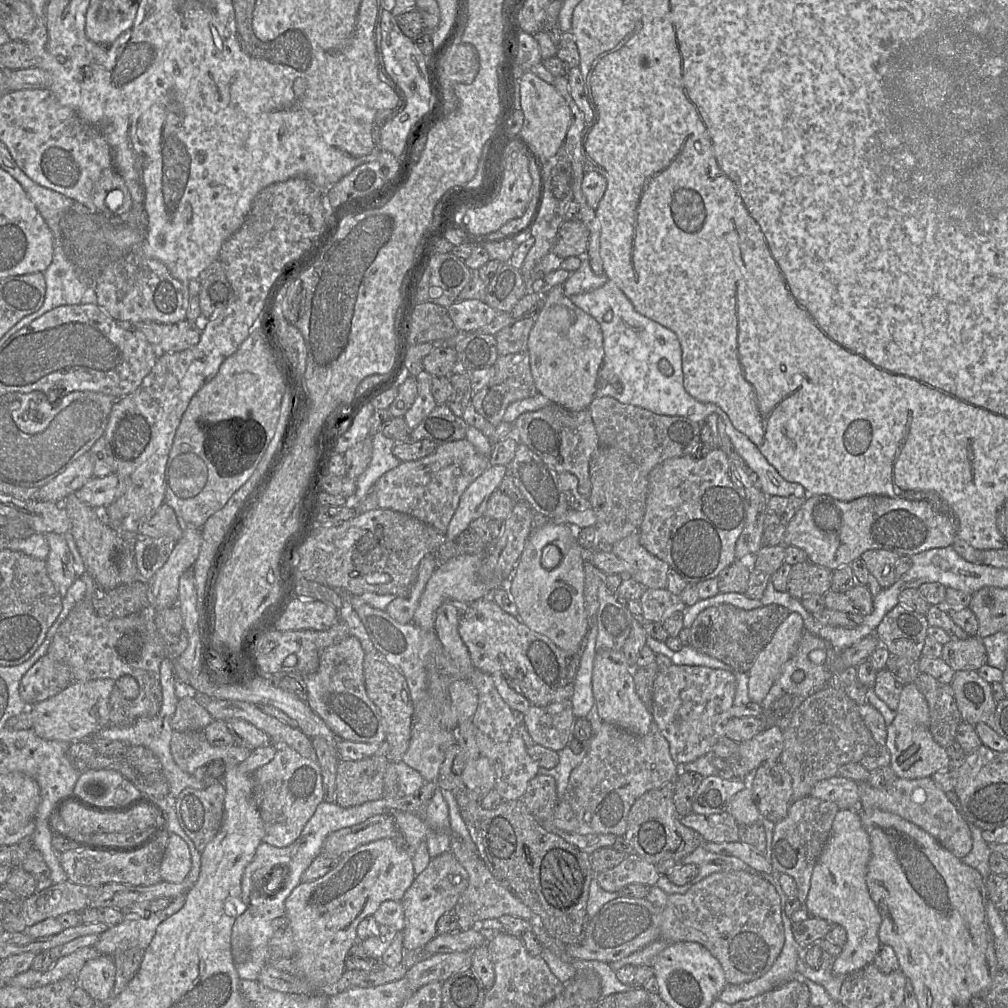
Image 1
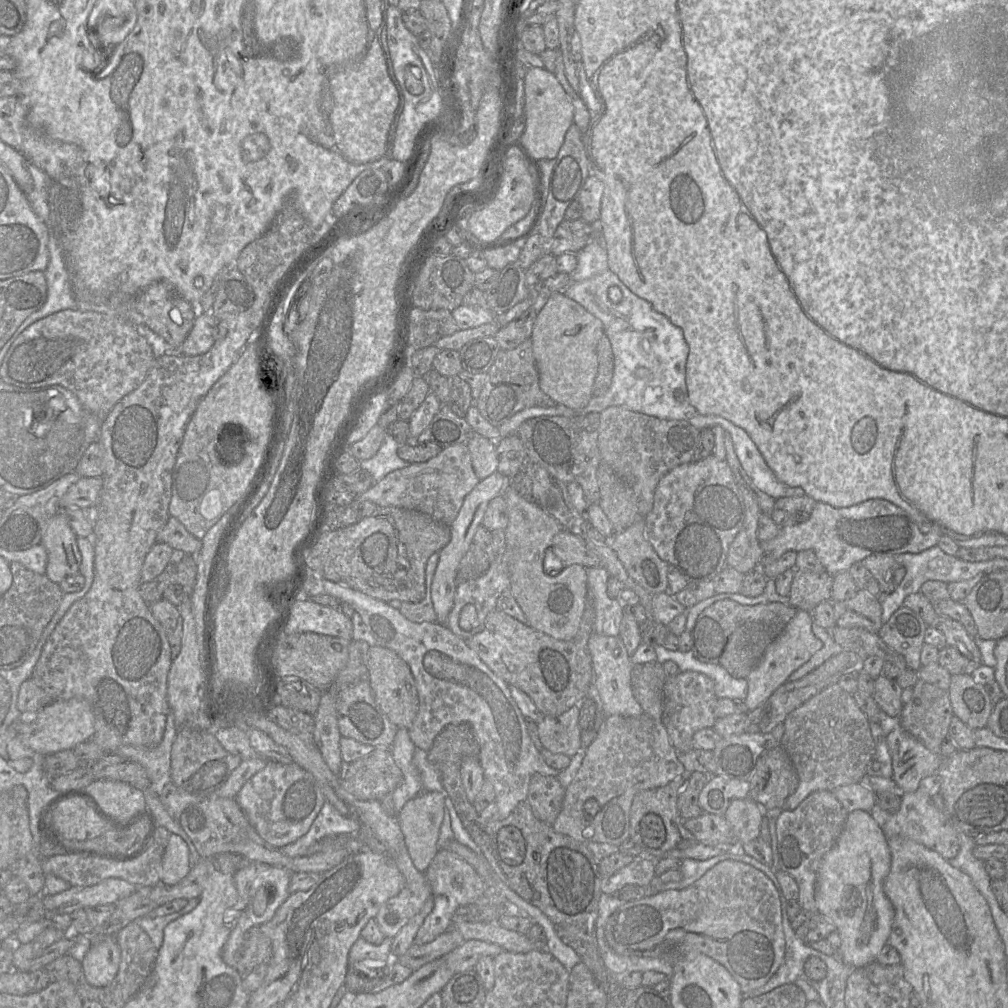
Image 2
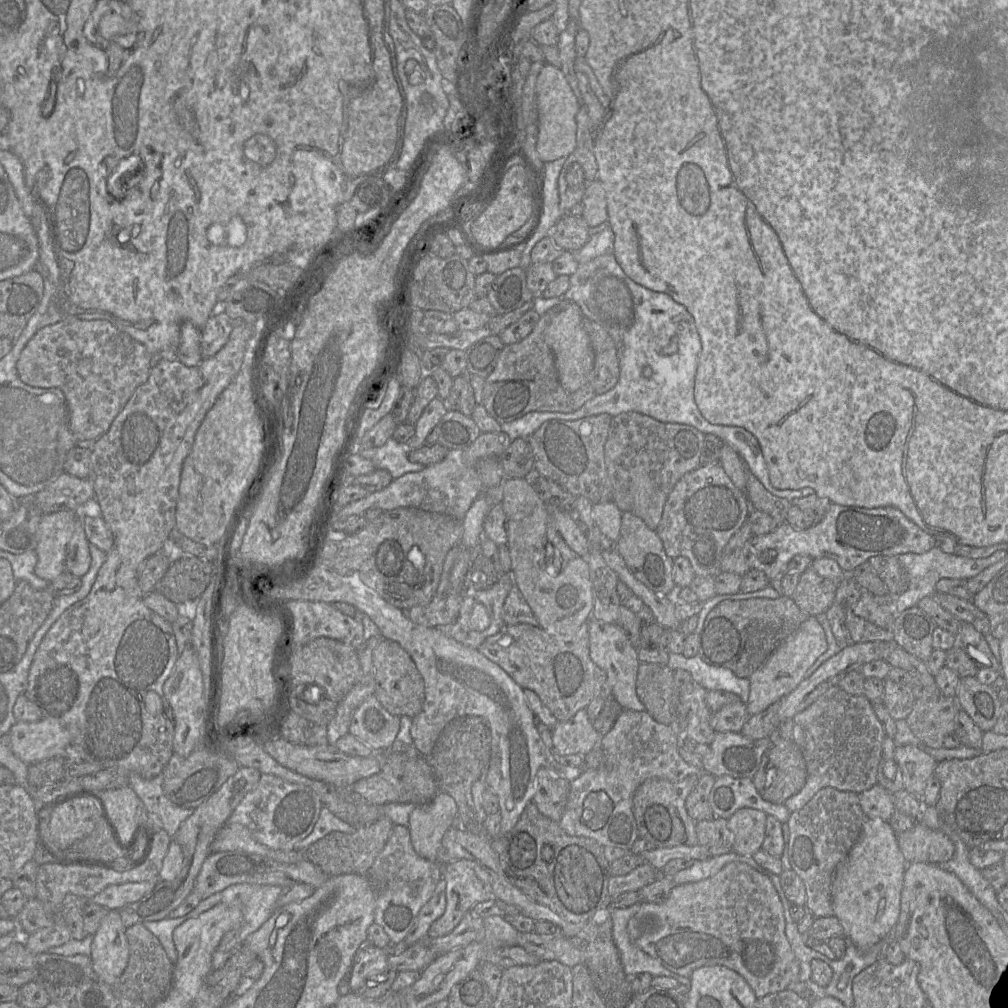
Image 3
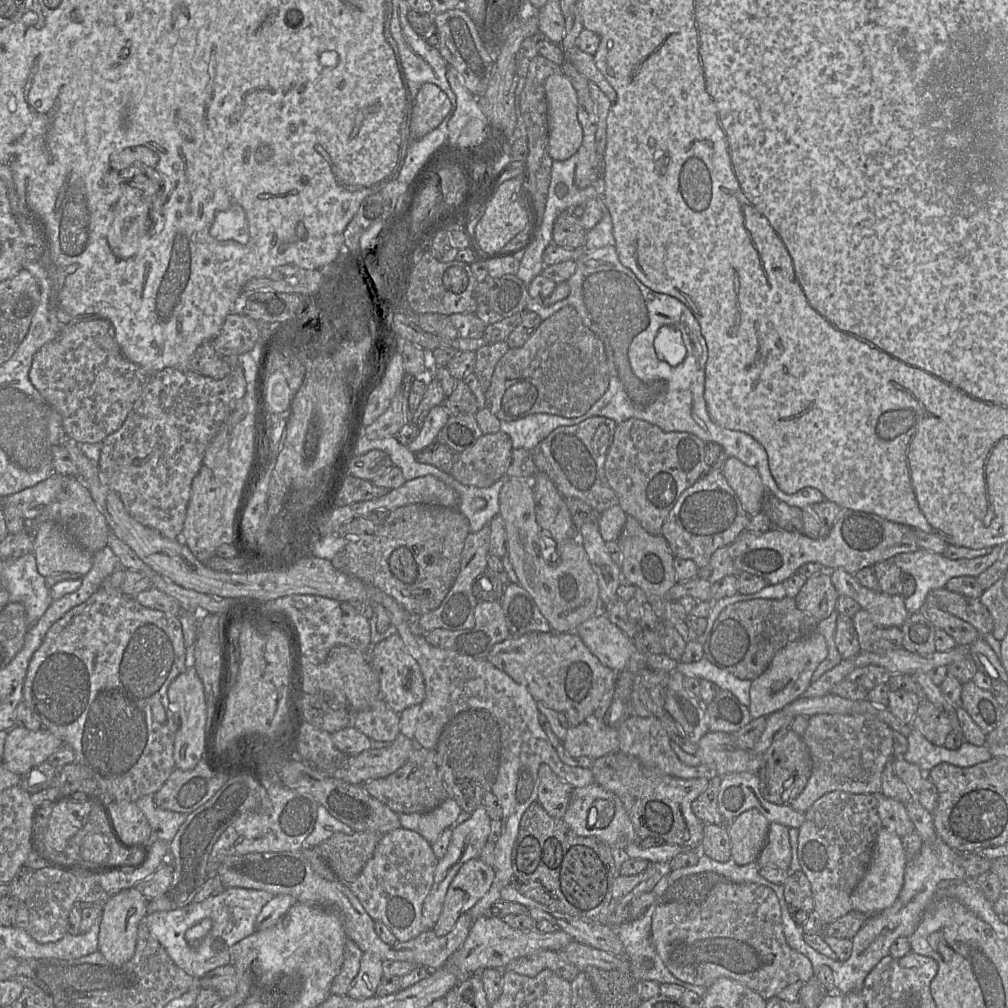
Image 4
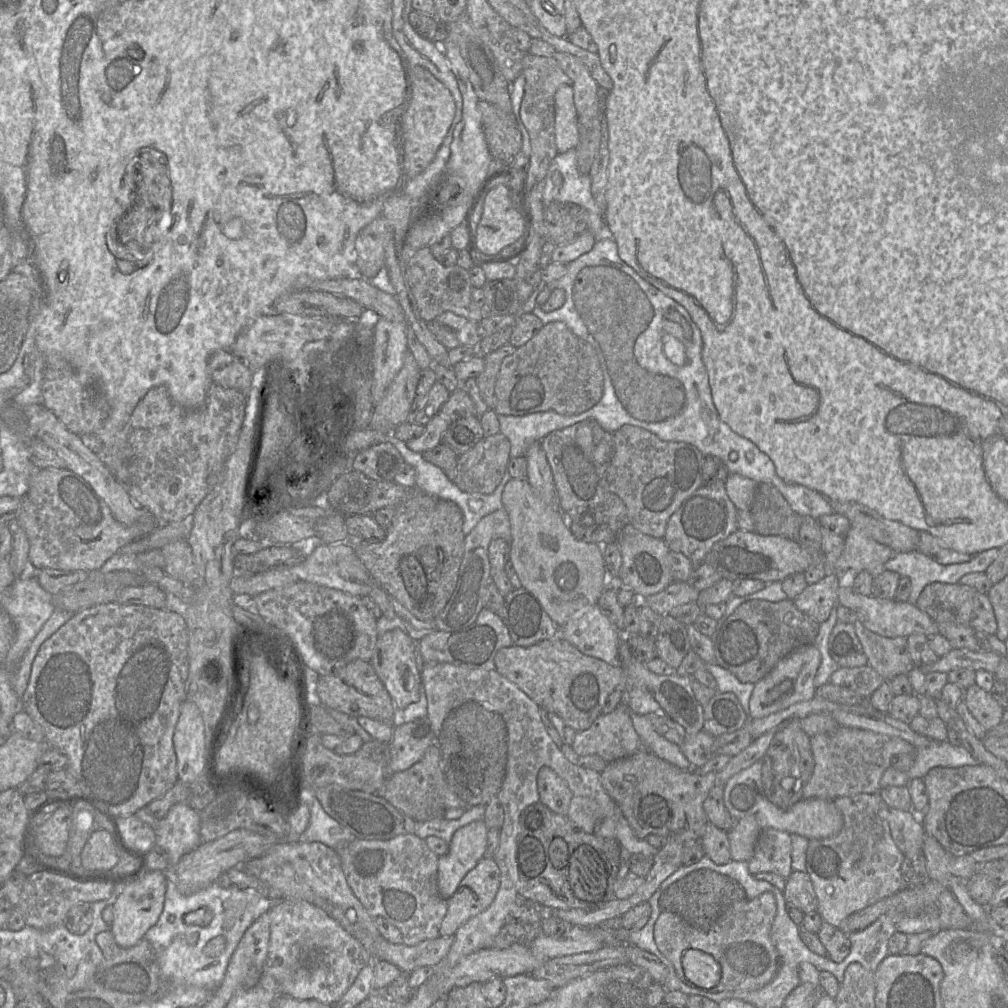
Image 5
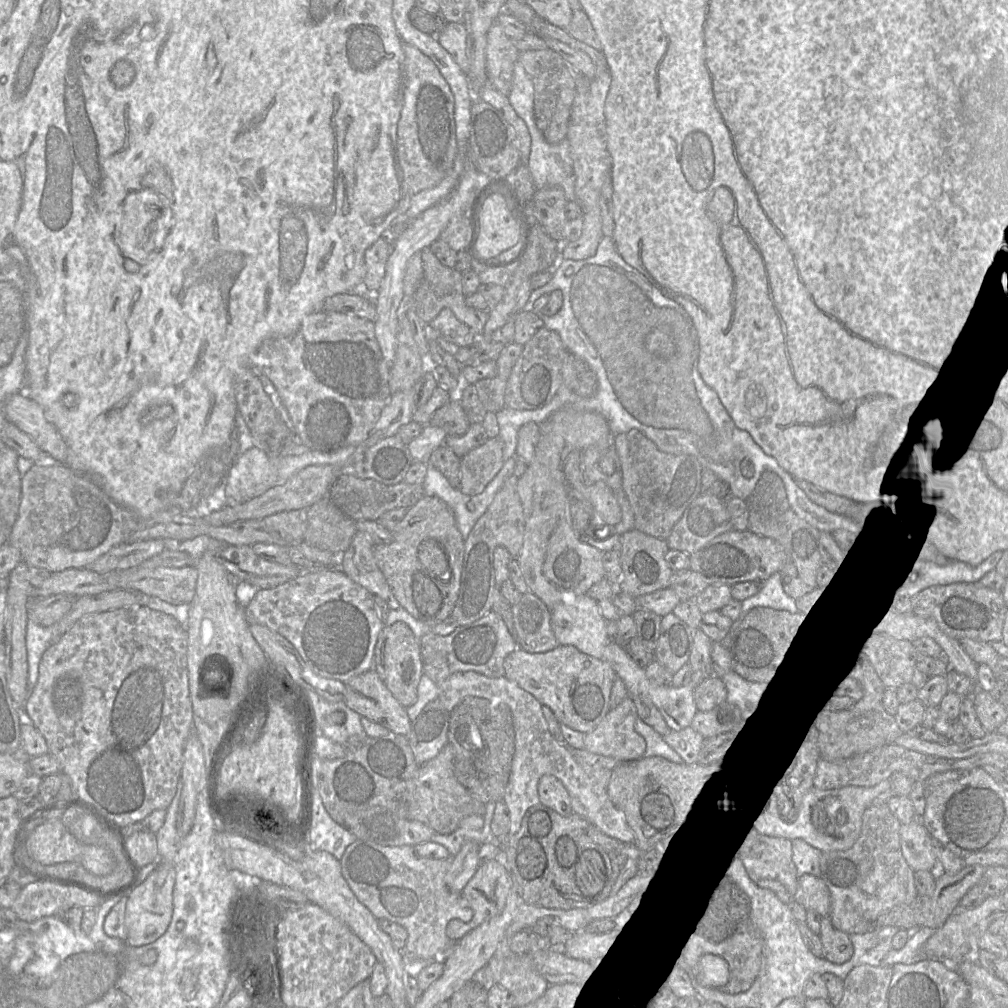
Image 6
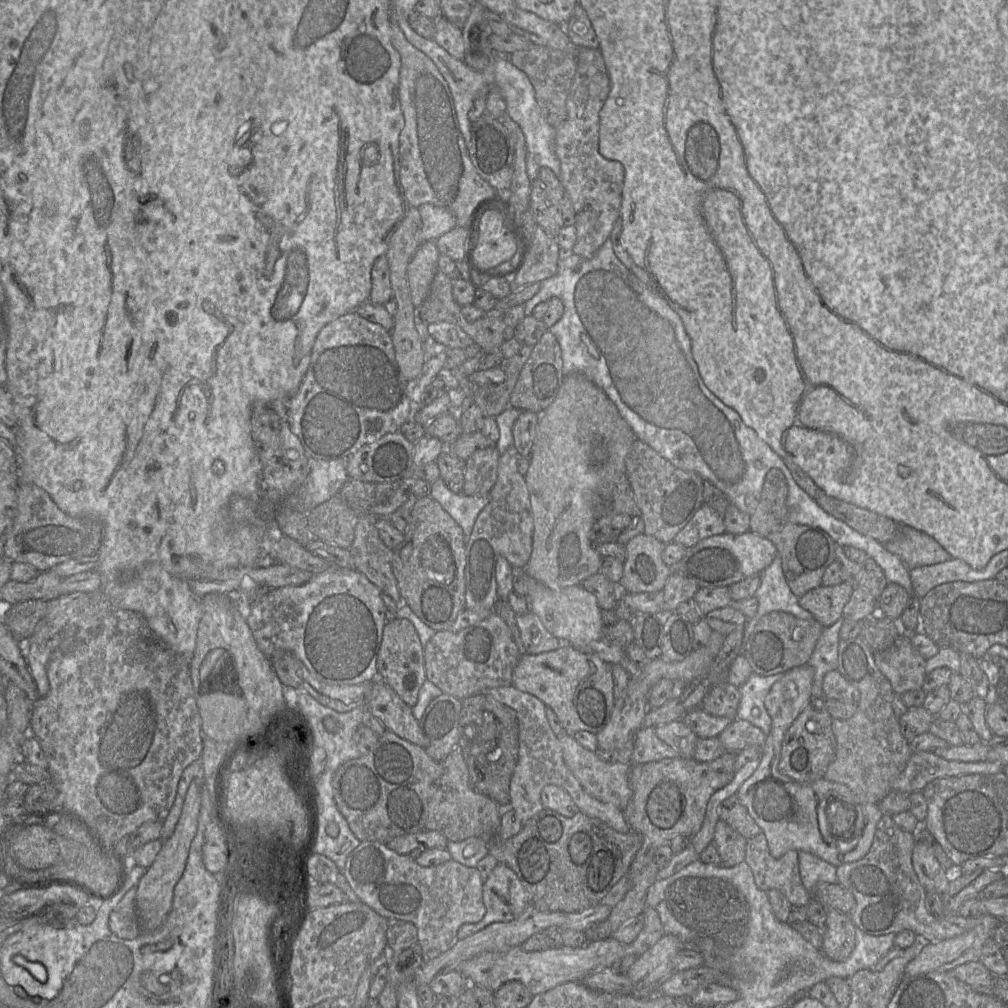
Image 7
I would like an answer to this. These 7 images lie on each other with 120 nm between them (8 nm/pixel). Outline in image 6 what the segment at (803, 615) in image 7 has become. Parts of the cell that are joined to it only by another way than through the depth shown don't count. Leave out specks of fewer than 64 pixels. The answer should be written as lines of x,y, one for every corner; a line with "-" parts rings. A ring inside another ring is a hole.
775,572
764,580
756,594
741,601
741,614
747,613
757,606
786,610
792,613
798,612
795,600
784,592
779,572

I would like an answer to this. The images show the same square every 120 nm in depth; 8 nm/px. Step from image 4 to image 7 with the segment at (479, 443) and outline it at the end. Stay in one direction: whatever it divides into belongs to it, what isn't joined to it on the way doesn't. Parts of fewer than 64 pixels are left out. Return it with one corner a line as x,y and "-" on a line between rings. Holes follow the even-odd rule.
496,445
476,450
467,460
462,493
467,496
488,495
497,479
499,453

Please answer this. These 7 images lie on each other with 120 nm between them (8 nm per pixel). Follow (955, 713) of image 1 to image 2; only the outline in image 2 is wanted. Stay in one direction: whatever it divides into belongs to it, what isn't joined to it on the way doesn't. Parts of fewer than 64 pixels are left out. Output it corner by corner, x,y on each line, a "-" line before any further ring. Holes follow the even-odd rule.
919,679
913,686
911,699
903,706
900,714
900,724
931,752
940,754
942,742
948,735
953,717
949,690
941,689
934,684

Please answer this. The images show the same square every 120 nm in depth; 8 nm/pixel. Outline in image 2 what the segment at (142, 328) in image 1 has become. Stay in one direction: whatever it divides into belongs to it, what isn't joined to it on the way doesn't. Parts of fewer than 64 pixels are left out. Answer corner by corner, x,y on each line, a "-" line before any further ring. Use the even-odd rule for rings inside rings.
211,313
199,314
179,353
185,356
197,356
209,351
216,338
219,321

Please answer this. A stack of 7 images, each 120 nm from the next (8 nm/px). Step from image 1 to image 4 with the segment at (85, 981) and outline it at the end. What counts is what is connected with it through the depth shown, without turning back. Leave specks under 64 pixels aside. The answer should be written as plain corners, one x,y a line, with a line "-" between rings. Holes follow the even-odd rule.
131,887
122,890
104,902
98,936
98,951
111,964
123,965
134,955
138,925
147,915
148,901
138,889

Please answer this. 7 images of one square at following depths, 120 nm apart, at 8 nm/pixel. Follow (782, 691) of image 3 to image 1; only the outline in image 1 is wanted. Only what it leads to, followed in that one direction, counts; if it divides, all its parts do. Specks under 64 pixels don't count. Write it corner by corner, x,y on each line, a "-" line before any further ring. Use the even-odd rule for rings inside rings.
791,612
779,625
748,671
748,696
751,702
761,704
782,666
797,651
803,632
803,619
796,612

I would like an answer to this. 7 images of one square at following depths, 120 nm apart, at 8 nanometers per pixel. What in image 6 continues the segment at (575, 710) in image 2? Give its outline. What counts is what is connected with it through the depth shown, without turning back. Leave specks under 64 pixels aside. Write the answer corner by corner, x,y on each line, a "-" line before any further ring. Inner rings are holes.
627,696
616,708
611,709
596,728
584,736
584,749
587,751
614,758
620,762
634,761
644,757
645,739
635,731
638,718
633,699

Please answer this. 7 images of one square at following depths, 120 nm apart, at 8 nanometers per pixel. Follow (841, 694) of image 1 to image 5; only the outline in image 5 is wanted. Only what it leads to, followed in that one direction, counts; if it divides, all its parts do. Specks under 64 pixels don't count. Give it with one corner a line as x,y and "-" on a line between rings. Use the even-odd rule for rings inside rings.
840,726
833,733
817,734
810,741
814,771
803,791
803,799
834,800
857,794
880,793
881,777
891,767
892,758
899,754
914,756
915,752
912,744
899,737
845,726

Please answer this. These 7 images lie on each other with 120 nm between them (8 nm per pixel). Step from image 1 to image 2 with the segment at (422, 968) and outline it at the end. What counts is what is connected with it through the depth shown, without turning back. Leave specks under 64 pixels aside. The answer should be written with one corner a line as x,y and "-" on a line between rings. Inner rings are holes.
466,940
447,955
441,957
444,959
448,968
458,974
466,970
474,969
476,963
482,956
495,957
503,951
497,944
481,940

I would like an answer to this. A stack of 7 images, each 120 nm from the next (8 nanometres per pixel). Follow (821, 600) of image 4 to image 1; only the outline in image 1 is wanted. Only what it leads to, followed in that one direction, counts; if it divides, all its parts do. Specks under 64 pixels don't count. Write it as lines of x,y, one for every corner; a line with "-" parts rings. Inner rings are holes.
805,561
791,566
788,593
801,600
812,595
825,595
832,586
833,571

